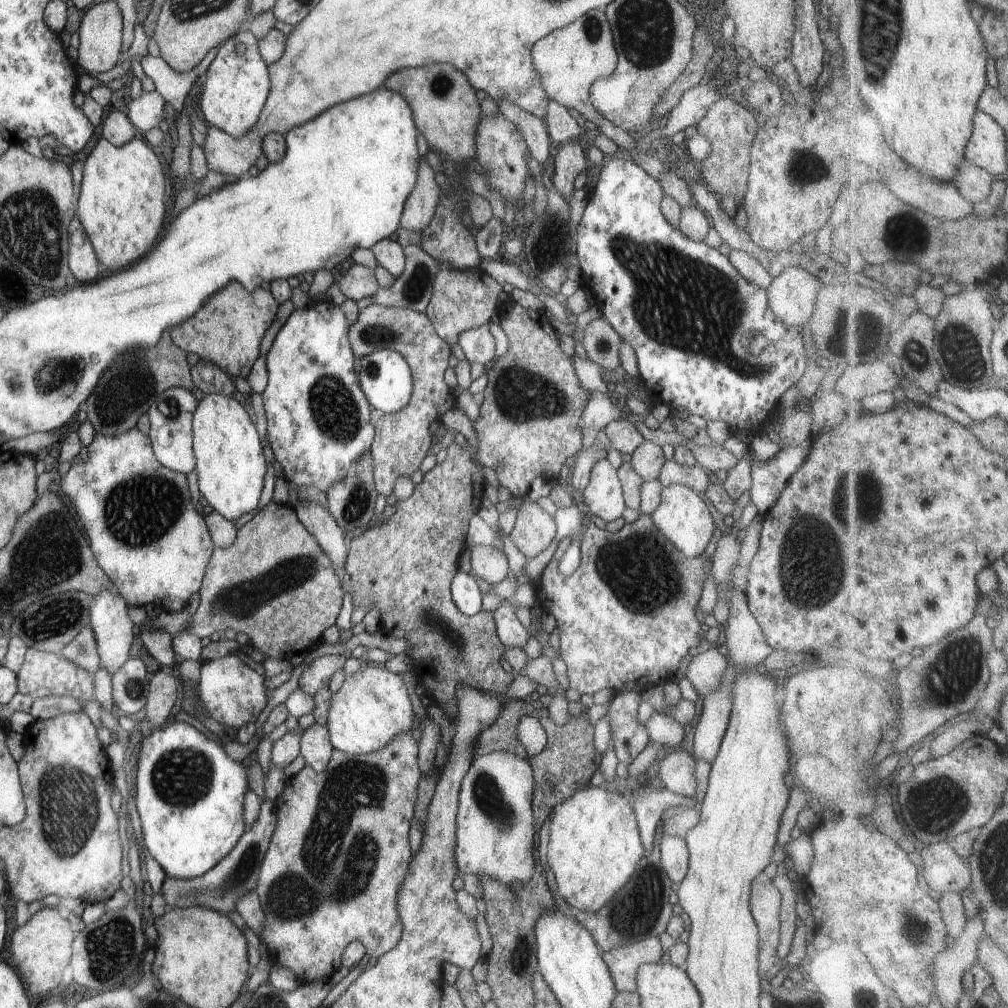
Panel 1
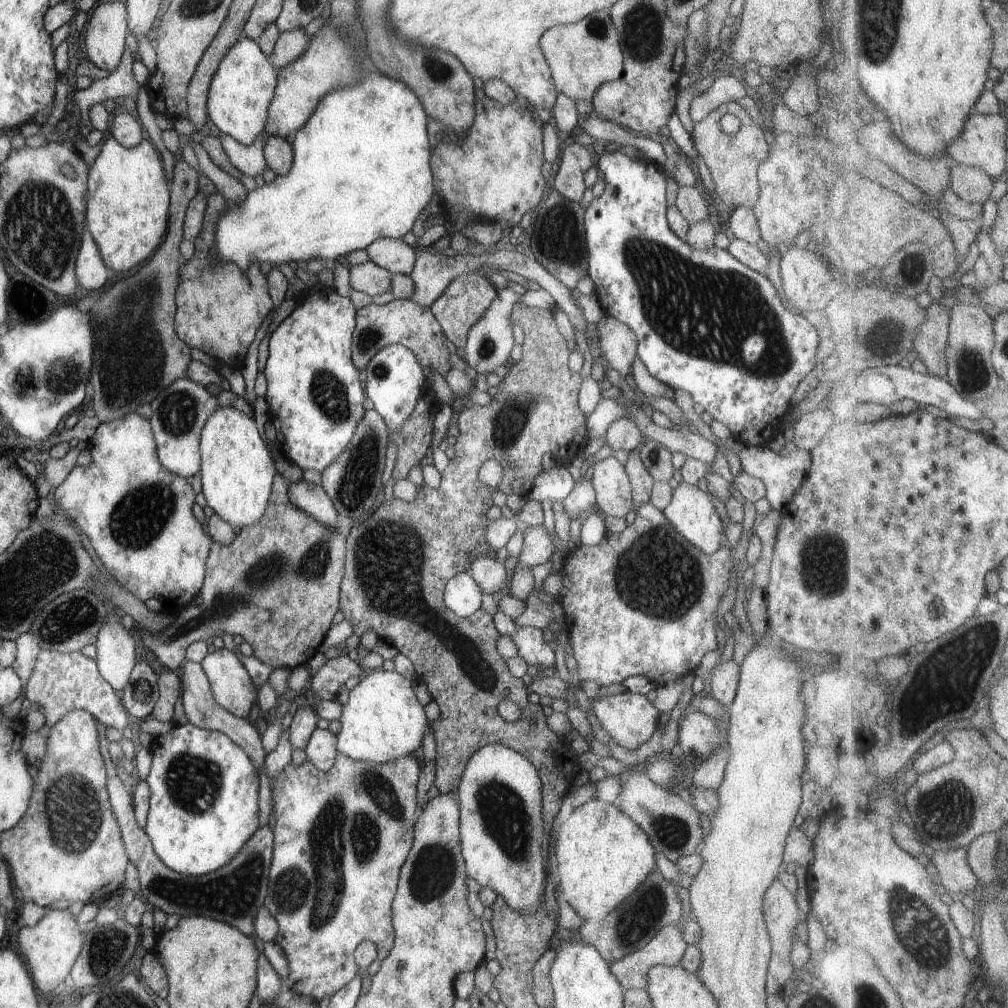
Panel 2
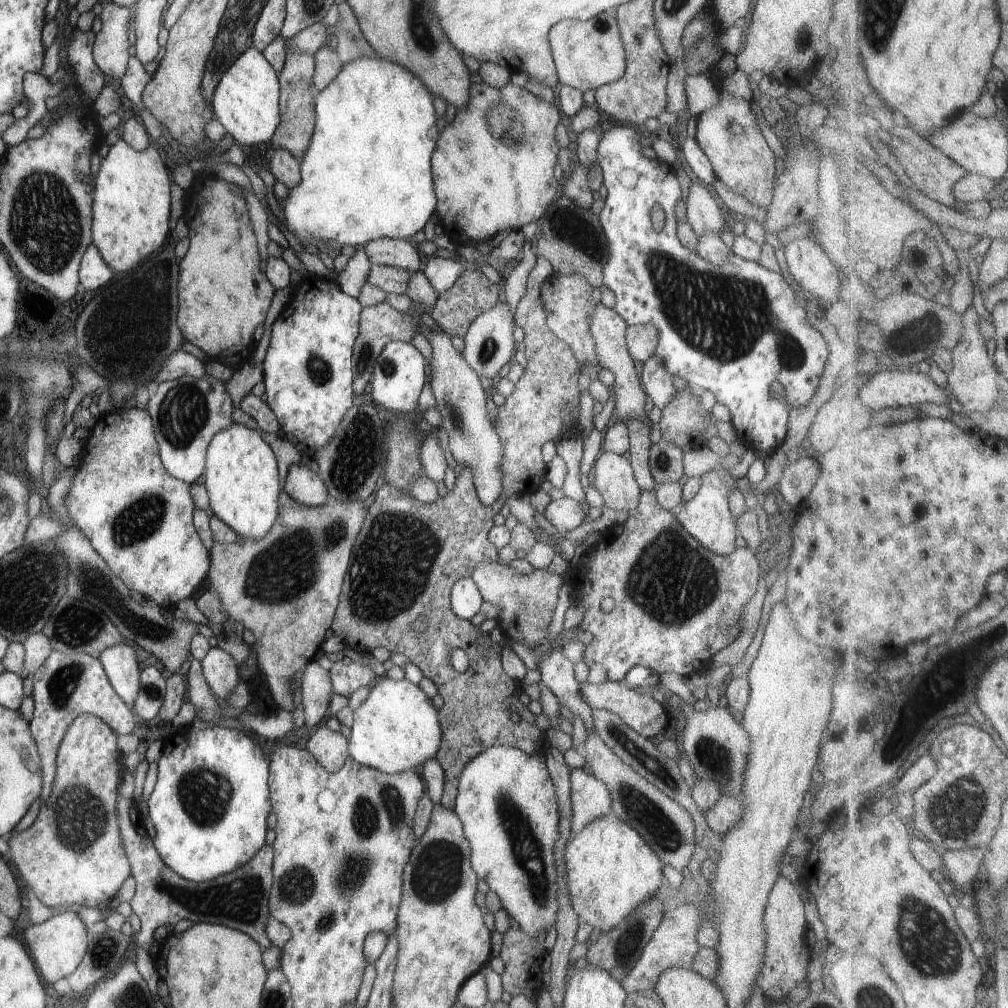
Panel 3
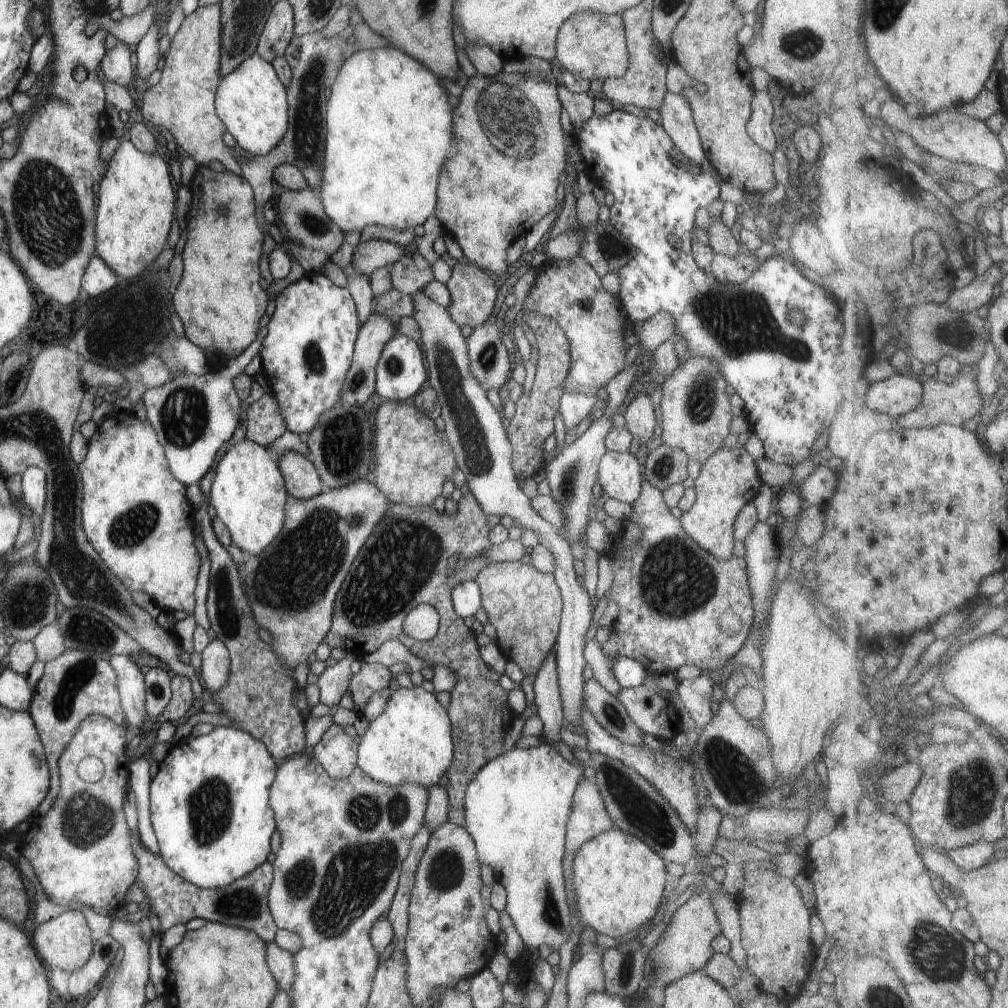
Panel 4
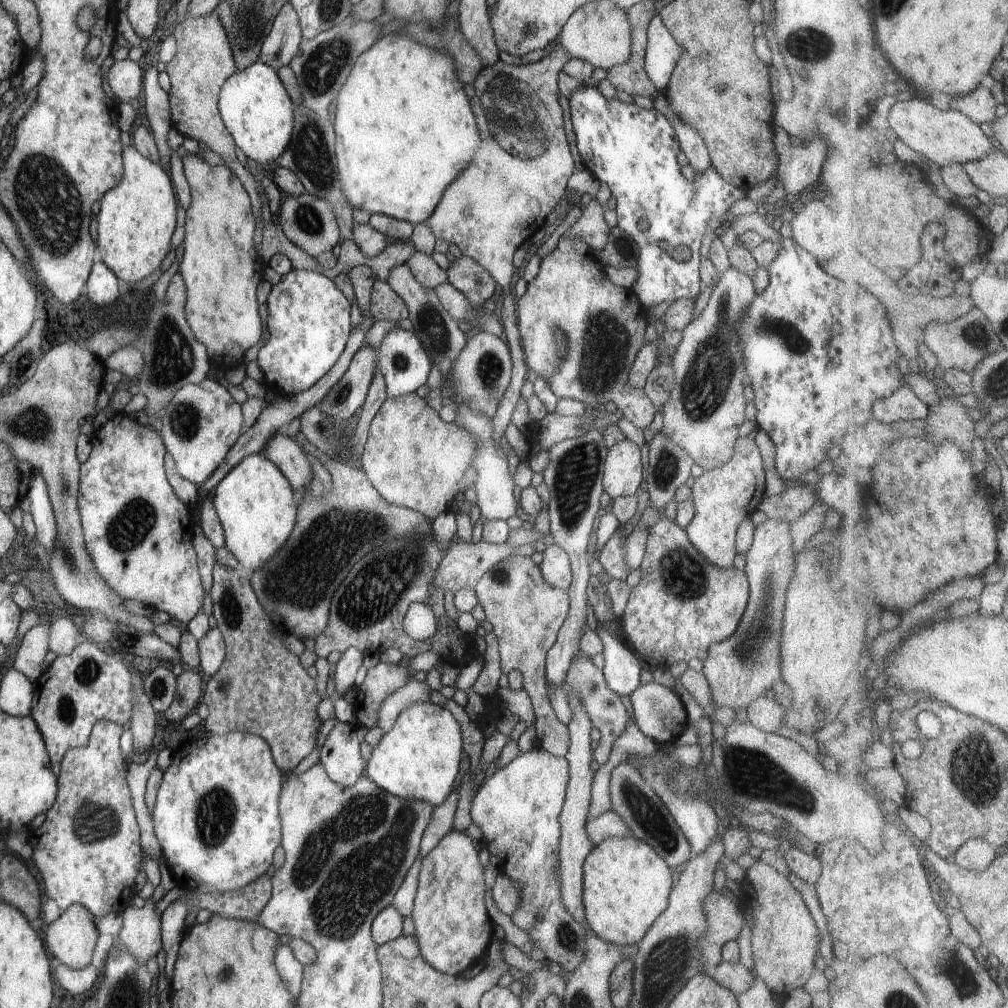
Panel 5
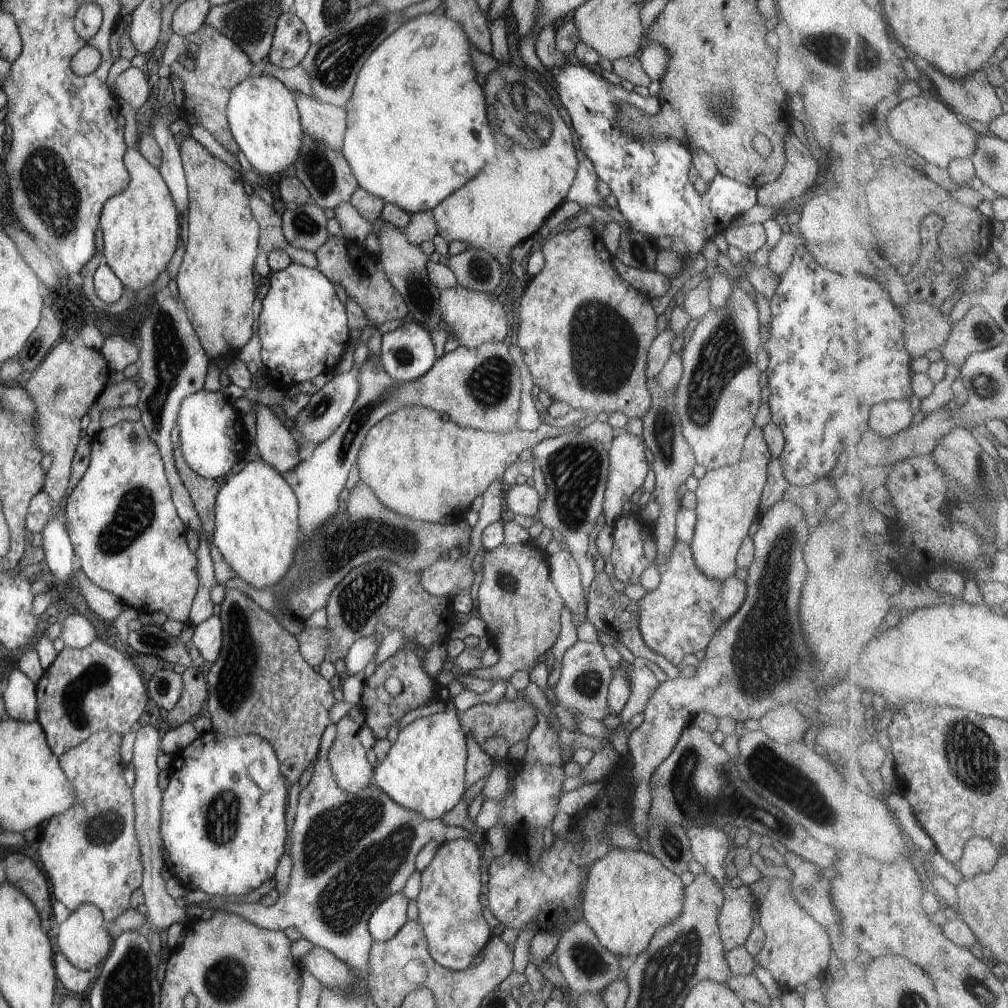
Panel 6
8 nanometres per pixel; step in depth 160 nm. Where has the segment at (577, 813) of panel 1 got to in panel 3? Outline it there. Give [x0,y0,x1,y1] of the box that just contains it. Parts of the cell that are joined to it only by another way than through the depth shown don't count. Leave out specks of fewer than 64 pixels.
[563,812,665,933]

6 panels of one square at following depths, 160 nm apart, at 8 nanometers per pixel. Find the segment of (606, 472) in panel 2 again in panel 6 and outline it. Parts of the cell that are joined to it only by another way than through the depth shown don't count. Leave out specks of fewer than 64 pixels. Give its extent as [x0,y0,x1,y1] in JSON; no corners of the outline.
[602,430,649,528]

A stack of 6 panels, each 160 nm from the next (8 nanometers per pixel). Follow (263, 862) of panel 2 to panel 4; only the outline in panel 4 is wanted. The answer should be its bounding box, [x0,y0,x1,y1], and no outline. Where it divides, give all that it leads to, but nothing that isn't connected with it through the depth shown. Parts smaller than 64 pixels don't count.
[130,837,278,943]

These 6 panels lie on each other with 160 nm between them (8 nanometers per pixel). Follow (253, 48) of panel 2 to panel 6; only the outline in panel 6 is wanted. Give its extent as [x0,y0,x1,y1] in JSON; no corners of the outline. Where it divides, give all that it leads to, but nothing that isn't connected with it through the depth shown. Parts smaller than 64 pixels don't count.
[226,76,302,174]

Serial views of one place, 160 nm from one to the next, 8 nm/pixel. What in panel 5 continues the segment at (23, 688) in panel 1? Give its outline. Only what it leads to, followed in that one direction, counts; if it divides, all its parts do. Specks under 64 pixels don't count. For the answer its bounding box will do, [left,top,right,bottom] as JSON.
[29,640,132,775]

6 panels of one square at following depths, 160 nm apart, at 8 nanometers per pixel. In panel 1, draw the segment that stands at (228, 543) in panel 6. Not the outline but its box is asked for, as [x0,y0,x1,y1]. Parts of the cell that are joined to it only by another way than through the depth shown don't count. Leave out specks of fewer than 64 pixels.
[191,392,267,522]

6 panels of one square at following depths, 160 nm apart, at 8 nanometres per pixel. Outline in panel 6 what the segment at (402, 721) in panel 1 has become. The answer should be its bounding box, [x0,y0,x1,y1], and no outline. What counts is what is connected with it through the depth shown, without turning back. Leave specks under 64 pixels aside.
[371,702,466,821]

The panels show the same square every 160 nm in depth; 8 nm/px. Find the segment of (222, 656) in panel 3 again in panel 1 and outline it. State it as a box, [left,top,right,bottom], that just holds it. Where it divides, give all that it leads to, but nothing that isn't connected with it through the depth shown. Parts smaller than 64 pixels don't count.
[196,654,268,731]

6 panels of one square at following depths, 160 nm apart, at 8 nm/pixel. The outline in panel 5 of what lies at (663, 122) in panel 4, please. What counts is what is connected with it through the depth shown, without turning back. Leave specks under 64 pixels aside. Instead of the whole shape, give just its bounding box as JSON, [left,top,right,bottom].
[652,92,711,174]

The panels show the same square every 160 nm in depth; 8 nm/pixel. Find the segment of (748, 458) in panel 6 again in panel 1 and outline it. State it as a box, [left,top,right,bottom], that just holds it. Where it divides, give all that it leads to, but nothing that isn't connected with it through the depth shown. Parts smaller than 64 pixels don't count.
[650,483,714,557]

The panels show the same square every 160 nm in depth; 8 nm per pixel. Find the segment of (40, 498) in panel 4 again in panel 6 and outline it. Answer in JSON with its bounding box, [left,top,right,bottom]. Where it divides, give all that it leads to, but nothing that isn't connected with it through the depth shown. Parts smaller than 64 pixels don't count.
[40,515,77,581]

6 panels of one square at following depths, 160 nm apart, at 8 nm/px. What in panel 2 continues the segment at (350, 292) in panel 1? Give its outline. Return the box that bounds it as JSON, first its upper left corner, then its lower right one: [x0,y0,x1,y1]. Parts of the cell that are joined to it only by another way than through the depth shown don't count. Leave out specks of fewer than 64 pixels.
[348,261,392,297]

